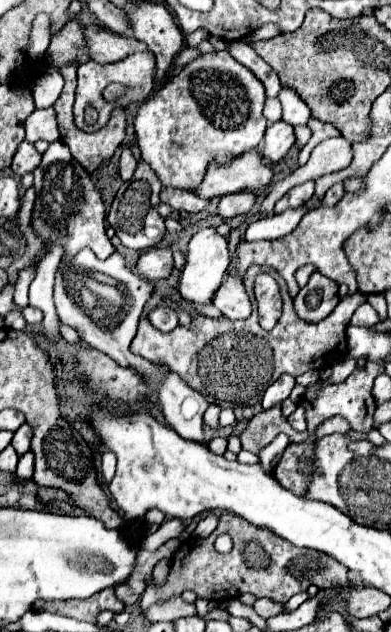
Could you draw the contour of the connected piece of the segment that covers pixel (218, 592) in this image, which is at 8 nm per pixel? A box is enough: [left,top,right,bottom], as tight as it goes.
[140,514,348,610]

